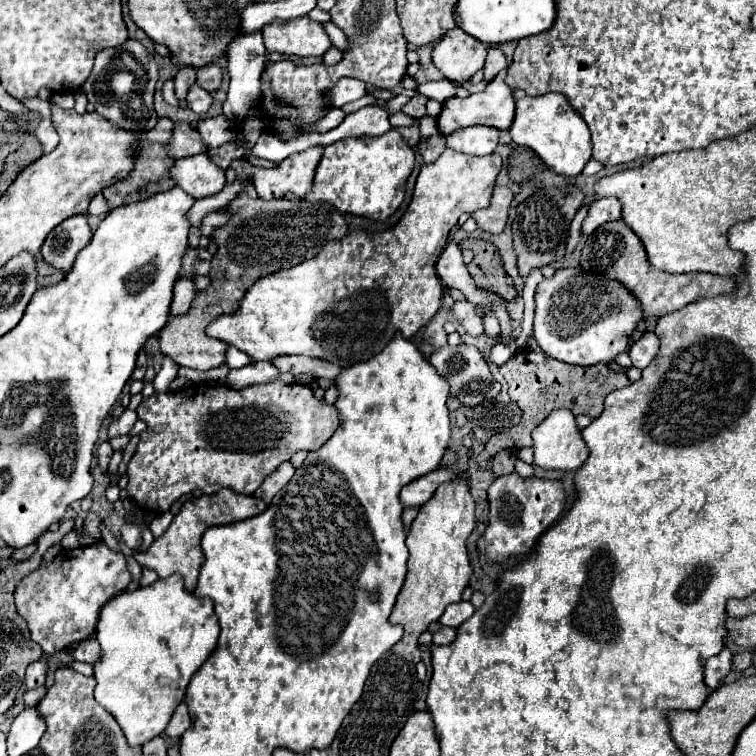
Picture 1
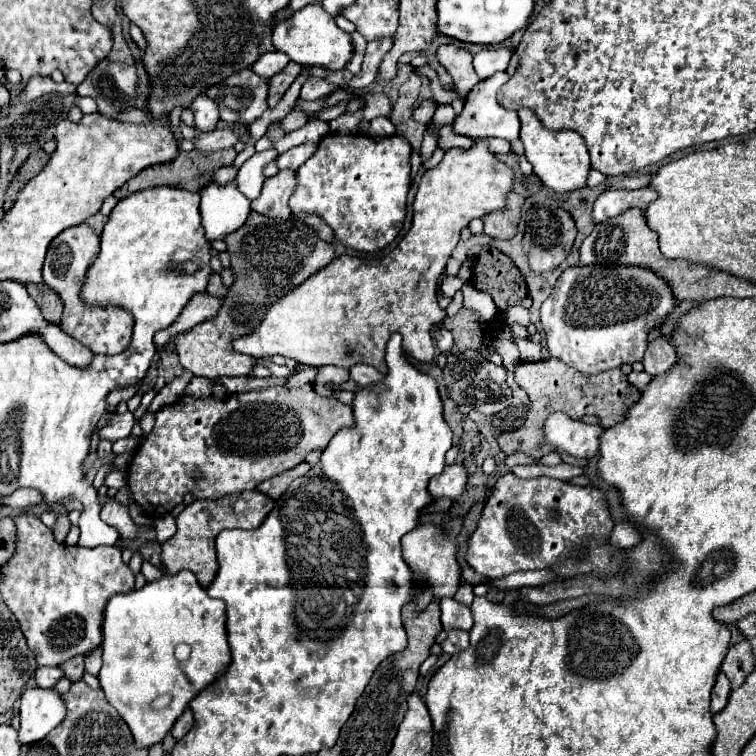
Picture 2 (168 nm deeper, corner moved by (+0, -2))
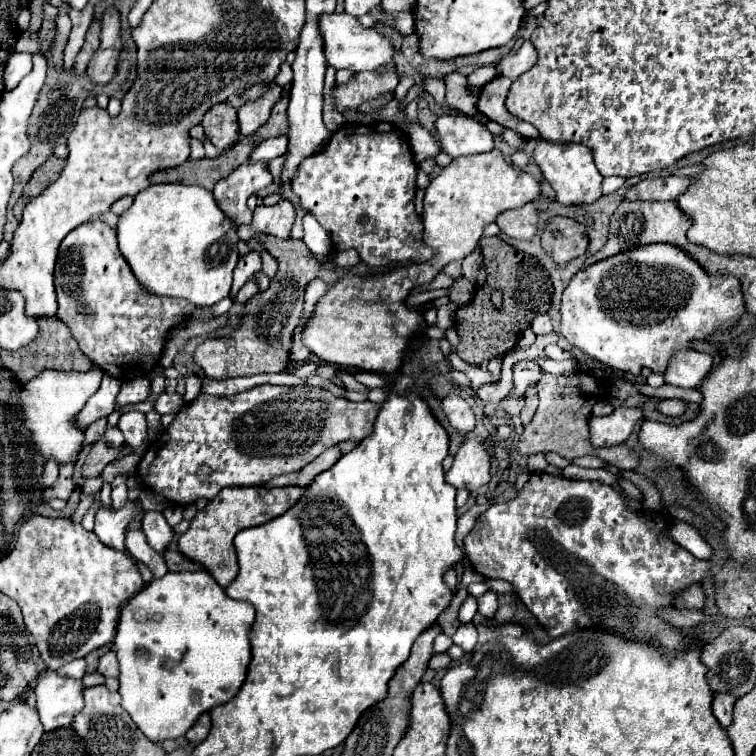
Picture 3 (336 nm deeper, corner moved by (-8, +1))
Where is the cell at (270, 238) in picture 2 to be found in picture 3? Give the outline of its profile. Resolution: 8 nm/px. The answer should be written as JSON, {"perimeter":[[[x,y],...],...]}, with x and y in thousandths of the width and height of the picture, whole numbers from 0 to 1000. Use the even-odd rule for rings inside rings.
{"perimeter":[[[341,310],[339,317],[354,328],[354,336],[368,344],[368,362],[357,370],[354,384],[336,389],[325,402],[317,429],[304,447],[272,447],[257,463],[257,479],[270,489],[275,500],[296,503],[312,497],[336,497],[349,492],[373,492],[381,484],[384,447],[397,426],[405,378],[421,368],[426,347],[407,331],[399,317],[370,317],[365,312]],[[347,410],[347,413],[331,413]]]}

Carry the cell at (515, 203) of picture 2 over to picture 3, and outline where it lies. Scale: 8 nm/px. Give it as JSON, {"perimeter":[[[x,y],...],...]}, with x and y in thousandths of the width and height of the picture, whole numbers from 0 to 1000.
{"perimeter":[[[704,267],[680,278],[669,278],[656,288],[659,302],[669,312],[685,315],[685,317],[701,317],[709,307],[709,294],[712,294],[712,283]]]}

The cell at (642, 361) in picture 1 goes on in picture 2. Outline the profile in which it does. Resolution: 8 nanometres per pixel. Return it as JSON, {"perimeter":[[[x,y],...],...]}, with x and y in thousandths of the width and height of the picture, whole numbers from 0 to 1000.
{"perimeter":[[[873,446],[873,448],[857,454],[857,462],[854,462],[849,480],[852,480],[852,491],[860,499],[868,499],[868,496],[881,493],[894,480],[894,475],[897,475],[894,462],[886,456],[884,448]]]}

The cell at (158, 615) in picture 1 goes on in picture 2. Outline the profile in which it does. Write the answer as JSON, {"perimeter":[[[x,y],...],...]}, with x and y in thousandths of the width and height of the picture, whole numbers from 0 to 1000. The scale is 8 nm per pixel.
{"perimeter":[[[254,755],[233,761],[217,758],[212,766],[193,771],[188,779],[151,787],[138,806],[138,880],[132,885],[132,903],[143,930],[169,956],[180,988],[201,988],[212,983],[243,943],[251,927],[278,903],[283,903],[307,874],[302,837],[299,837],[299,803],[296,795],[280,792],[262,771]]]}

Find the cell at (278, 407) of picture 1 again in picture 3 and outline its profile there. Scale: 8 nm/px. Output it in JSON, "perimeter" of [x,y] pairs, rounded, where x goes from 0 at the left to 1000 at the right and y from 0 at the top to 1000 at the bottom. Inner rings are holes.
{"perimeter":[[[347,508],[336,511],[333,516],[317,519],[304,526],[288,526],[278,521],[265,521],[257,532],[246,534],[222,569],[196,590],[185,614],[183,614],[183,632],[188,640],[217,656],[228,669],[246,669],[259,659],[280,661],[294,646],[302,643],[347,643],[362,630],[394,624],[405,614],[410,614],[418,603],[423,603],[437,590],[444,590],[455,582],[476,585],[492,574],[497,548],[503,542],[500,534],[484,532],[466,532],[460,526],[444,526],[437,521],[437,529],[413,529],[413,524],[389,524],[392,513],[386,511],[362,511]],[[265,614],[275,614],[280,627],[275,638],[265,638],[259,632],[259,619]]]}

